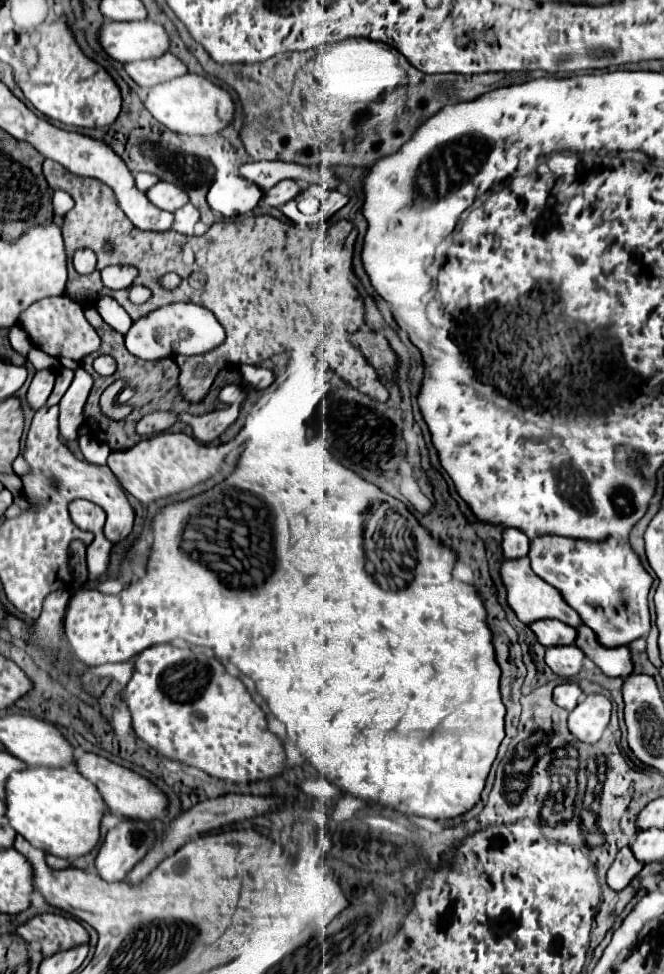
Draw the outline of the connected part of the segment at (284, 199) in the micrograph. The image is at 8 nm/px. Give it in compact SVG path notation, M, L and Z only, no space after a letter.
M281 180L281 182L275 184L271 190L265 192L263 200L265 200L269 206L279 208L279 206L287 204L289 200L293 200L299 192L301 192L301 188L297 186L295 180Z

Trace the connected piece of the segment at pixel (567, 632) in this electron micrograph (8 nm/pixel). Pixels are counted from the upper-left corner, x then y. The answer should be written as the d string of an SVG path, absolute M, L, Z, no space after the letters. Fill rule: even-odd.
M539 620L535 624L529 624L529 628L535 632L537 640L547 648L549 646L567 646L577 640L577 630L557 620Z

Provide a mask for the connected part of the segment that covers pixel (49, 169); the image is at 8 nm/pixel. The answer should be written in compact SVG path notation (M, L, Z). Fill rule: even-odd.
M53 160L43 162L43 174L51 188L61 188L75 200L73 210L65 214L63 226L69 266L65 296L77 302L95 302L101 296L113 296L133 320L165 304L197 302L209 308L227 330L225 344L219 348L203 356L175 358L181 368L179 392L183 400L199 404L209 392L219 368L227 364L259 364L273 354L287 352L291 348L291 326L309 324L309 318L289 318L291 296L295 296L297 290L291 288L291 280L299 276L299 264L303 264L303 240L307 240L307 232L299 232L295 224L285 224L273 216L255 216L241 222L217 222L203 236L185 236L175 230L149 232L135 228L127 220L113 190L101 180L71 174ZM107 240L115 246L111 254L103 252L103 242ZM79 248L91 248L97 256L97 266L91 274L77 274L73 268L71 260ZM111 264L135 266L139 270L135 282L151 288L153 296L137 306L129 302L127 290L109 290L101 282L99 272ZM167 272L175 272L181 278L181 284L175 290L165 290L157 280ZM197 366L207 366L208 373L204 377L195 376Z

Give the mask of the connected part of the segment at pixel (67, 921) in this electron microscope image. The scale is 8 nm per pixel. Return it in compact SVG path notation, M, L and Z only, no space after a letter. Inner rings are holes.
M41 914L19 926L19 936L27 942L37 942L43 956L53 956L55 952L65 952L79 944L89 942L87 930L75 920L59 914Z

